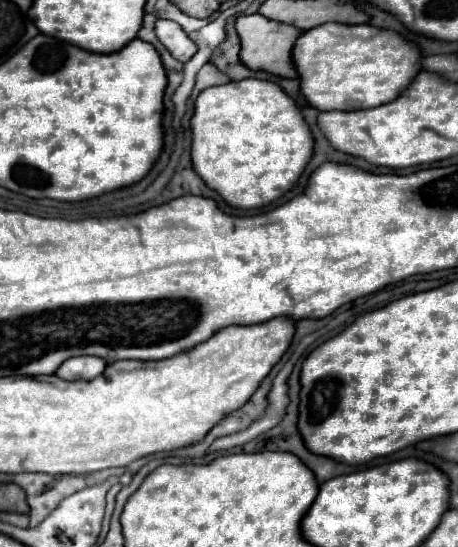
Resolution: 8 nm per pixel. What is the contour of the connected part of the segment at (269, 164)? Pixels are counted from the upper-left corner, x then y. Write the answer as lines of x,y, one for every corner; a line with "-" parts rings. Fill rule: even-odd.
243,79
225,85
209,87
199,93
195,101
195,115
191,119
193,131
193,167
201,179
215,189
229,205
239,209
257,209
273,203
293,187
297,187
307,163
313,157
313,133
295,105
295,99
287,95
277,83
263,79

